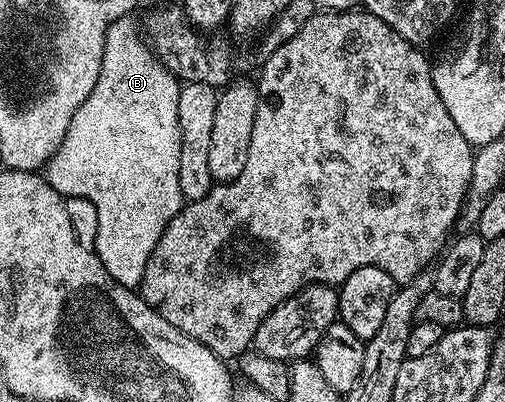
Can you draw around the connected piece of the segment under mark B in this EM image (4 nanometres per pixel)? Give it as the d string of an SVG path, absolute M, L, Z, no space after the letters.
M132 16L119 18L114 20L114 24L108 26L98 84L94 84L94 92L90 92L90 96L86 96L82 108L78 108L78 112L74 112L74 120L70 120L70 128L66 132L66 140L62 140L58 152L54 152L54 156L47 164L46 177L49 184L57 192L64 195L65 199L85 198L96 209L96 243L94 243L96 255L102 260L106 272L110 272L110 276L114 276L114 280L118 280L118 284L136 288L139 287L141 280L144 278L146 264L150 260L158 240L162 240L162 232L166 232L170 220L174 220L174 216L178 216L178 212L184 209L186 199L182 192L182 184L178 184L178 156L180 155L178 96L180 95L181 83L162 65L159 58L152 53L152 47L142 37L141 27L138 25L138 22L136 26L134 19L135 17Z

